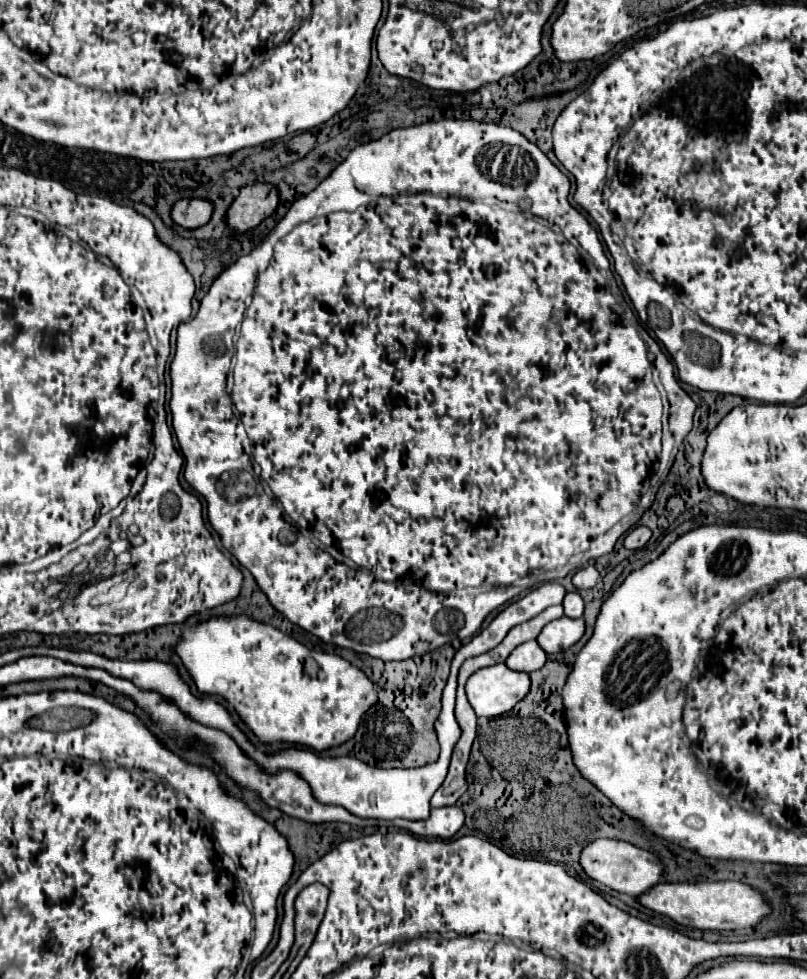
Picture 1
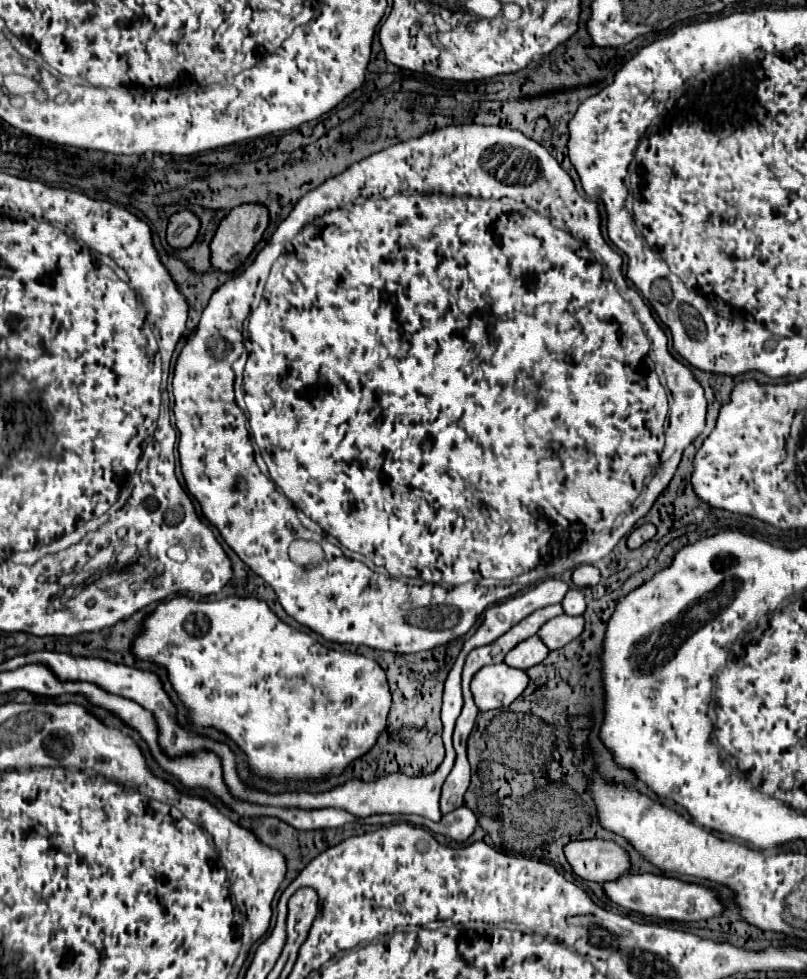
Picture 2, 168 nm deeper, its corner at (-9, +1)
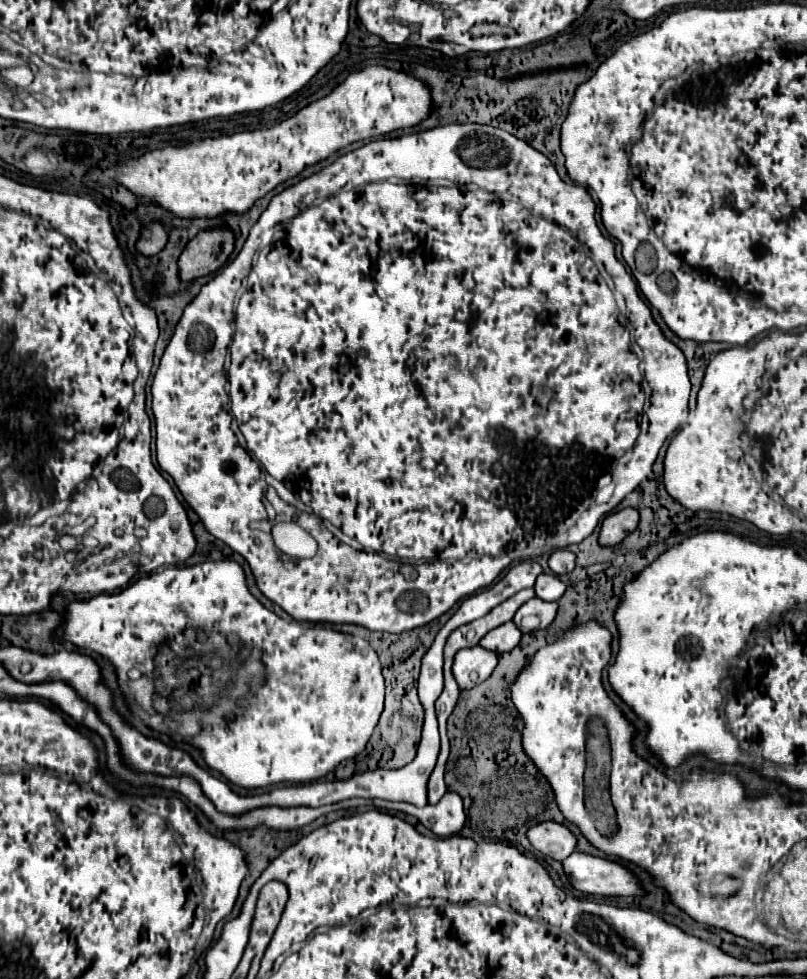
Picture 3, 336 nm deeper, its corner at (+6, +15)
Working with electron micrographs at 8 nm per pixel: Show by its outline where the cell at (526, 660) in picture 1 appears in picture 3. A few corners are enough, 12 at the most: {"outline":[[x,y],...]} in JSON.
{"outline":[[513,621],[491,629],[479,645],[495,653],[511,651],[521,639]]}

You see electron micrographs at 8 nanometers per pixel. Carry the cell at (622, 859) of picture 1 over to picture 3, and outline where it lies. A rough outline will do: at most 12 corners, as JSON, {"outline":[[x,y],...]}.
{"outline":[[555,821],[527,829],[529,843],[563,861],[577,849],[571,831]]}

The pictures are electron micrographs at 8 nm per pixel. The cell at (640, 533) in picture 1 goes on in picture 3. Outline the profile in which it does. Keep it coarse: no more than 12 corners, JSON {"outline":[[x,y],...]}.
{"outline":[[619,509],[601,523],[599,545],[621,543],[639,523],[635,509]]}

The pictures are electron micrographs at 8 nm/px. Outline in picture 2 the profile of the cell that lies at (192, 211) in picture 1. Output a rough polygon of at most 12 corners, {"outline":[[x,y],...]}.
{"outline":[[184,209],[170,217],[166,239],[174,249],[192,245],[200,219]]}

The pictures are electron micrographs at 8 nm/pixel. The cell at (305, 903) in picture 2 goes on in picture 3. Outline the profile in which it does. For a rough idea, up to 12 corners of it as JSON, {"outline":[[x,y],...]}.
{"outline":[[267,883],[257,897],[249,941],[255,957],[269,945],[287,887]]}

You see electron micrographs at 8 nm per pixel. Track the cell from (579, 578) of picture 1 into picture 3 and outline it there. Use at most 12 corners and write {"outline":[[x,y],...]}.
{"outline":[[557,549],[549,557],[555,575],[575,569],[575,555]]}

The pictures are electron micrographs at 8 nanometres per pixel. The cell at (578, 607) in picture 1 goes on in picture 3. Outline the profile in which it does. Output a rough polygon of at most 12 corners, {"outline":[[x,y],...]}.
{"outline":[[541,573],[533,589],[543,601],[557,601],[565,583]]}

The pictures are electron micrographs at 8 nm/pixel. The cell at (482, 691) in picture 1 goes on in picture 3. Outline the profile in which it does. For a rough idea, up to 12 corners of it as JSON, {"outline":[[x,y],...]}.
{"outline":[[479,645],[457,651],[453,677],[459,689],[485,681],[497,655]]}

